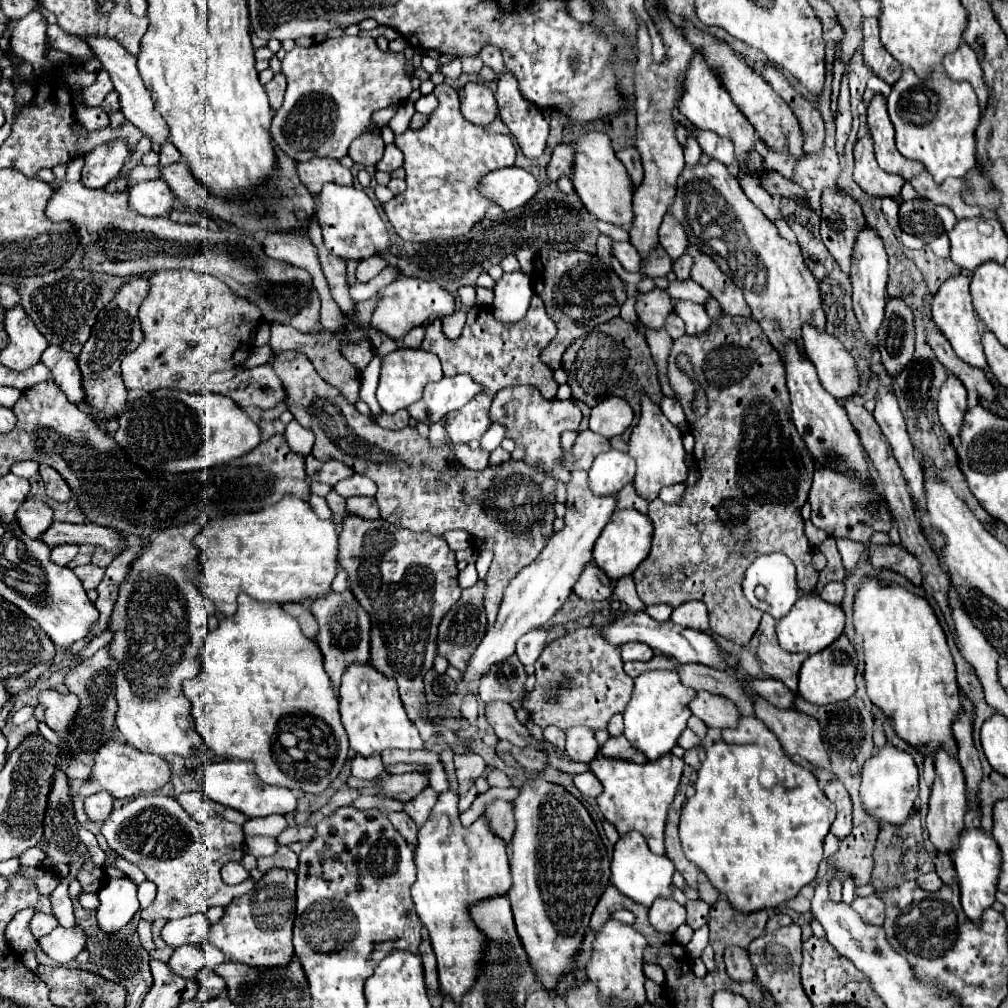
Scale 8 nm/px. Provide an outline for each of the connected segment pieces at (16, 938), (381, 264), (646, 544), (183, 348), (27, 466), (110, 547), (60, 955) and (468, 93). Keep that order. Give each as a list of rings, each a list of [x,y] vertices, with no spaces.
[[[24,908],[24,910],[16,912],[14,918],[10,920],[10,924],[6,926],[6,940],[16,952],[34,950],[34,946],[36,946],[36,938],[32,936],[32,932],[28,928],[32,916],[34,916],[34,908]]]
[[[366,258],[366,260],[362,260],[360,264],[358,264],[358,270],[356,270],[356,280],[358,282],[368,282],[368,280],[372,280],[374,276],[378,276],[380,272],[382,272],[382,268],[386,268],[388,264],[386,264],[386,260],[382,260],[382,258]]]
[[[614,510],[610,522],[604,526],[600,538],[594,544],[594,560],[598,568],[602,568],[608,578],[618,580],[622,576],[632,574],[638,564],[648,556],[652,542],[652,522],[648,516],[638,510]]]
[[[160,270],[148,282],[150,290],[138,314],[144,330],[144,342],[122,360],[122,378],[128,390],[140,388],[152,392],[158,388],[178,388],[184,392],[200,392],[200,384],[212,372],[234,370],[238,374],[244,370],[250,356],[250,334],[262,320],[262,312],[256,304],[234,294],[218,278],[192,270]]]
[[[14,462],[10,466],[10,472],[22,478],[32,478],[38,474],[38,464],[36,462]]]
[[[52,522],[50,528],[40,536],[42,542],[46,542],[50,548],[62,546],[62,544],[94,544],[102,546],[106,552],[122,552],[128,548],[128,540],[120,542],[120,534],[116,530],[108,530],[98,524],[68,524],[68,522]]]
[[[58,926],[50,934],[38,940],[40,948],[60,964],[68,964],[86,944],[86,932],[82,928],[62,928]]]
[[[472,82],[464,86],[460,92],[460,104],[462,104],[462,116],[476,124],[476,126],[488,126],[498,116],[494,94],[488,86],[482,82]]]

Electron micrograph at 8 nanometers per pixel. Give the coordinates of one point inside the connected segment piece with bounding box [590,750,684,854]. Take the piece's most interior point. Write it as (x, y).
(636, 796)

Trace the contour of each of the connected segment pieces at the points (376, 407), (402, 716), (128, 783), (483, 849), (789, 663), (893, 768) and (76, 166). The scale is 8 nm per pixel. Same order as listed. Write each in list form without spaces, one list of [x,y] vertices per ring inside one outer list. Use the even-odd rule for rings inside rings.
[[[374,356],[374,358],[361,374],[362,381],[360,387],[360,399],[364,400],[364,402],[370,406],[370,410],[372,410],[372,416],[378,416],[378,414],[382,414],[382,408],[380,408],[380,404],[376,402],[375,396],[379,384],[380,364],[381,358]]]
[[[352,662],[344,674],[338,688],[340,696],[340,718],[346,728],[350,748],[362,756],[372,752],[382,752],[386,748],[404,748],[404,750],[422,750],[424,742],[416,726],[406,716],[404,704],[398,696],[398,686],[392,676],[382,674],[370,662],[356,664]]]
[[[106,742],[96,750],[94,756],[94,768],[90,772],[90,778],[82,782],[80,786],[80,796],[92,796],[100,790],[110,792],[114,798],[132,798],[132,796],[140,796],[140,794],[150,794],[156,792],[158,788],[162,788],[166,782],[170,780],[170,766],[154,754],[148,752],[140,752],[136,748],[132,748],[130,744],[122,744],[122,742]]]
[[[442,792],[424,826],[418,832],[416,848],[418,880],[412,884],[412,900],[422,924],[428,928],[432,948],[438,960],[440,990],[456,1004],[476,982],[480,960],[484,960],[486,938],[474,924],[470,908],[494,896],[506,896],[512,888],[506,844],[488,830],[484,818],[470,828],[458,822],[458,794]]]
[[[764,614],[752,640],[752,650],[756,652],[762,672],[766,672],[774,680],[784,682],[792,692],[798,692],[798,670],[808,654],[792,654],[782,650],[774,626],[776,620],[770,614]]]
[[[884,746],[874,754],[862,768],[860,800],[864,810],[878,822],[888,822],[892,826],[902,826],[914,810],[918,798],[918,768],[908,752],[896,750],[894,746]]]
[[[76,158],[72,160],[66,169],[67,179],[69,181],[80,180],[81,170],[84,166],[84,158]]]

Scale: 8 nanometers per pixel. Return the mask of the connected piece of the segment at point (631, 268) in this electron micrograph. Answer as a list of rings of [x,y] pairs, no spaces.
[[[616,242],[614,244],[614,256],[620,260],[622,268],[628,272],[640,272],[642,268],[642,258],[638,250],[630,242]]]

